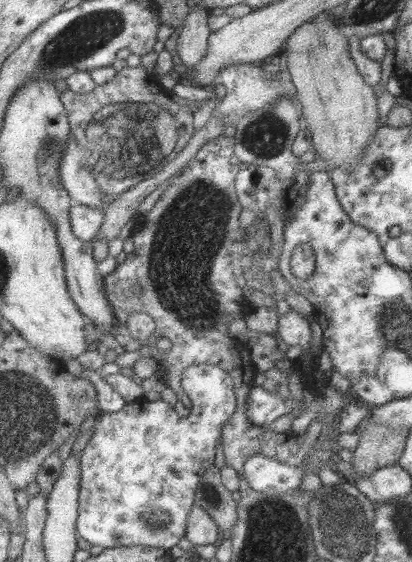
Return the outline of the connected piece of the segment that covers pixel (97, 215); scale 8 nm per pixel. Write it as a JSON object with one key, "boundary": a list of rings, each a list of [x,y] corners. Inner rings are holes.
{"boundary":[[[74,204],[72,218],[74,232],[86,242],[94,242],[107,220],[107,209]]]}

